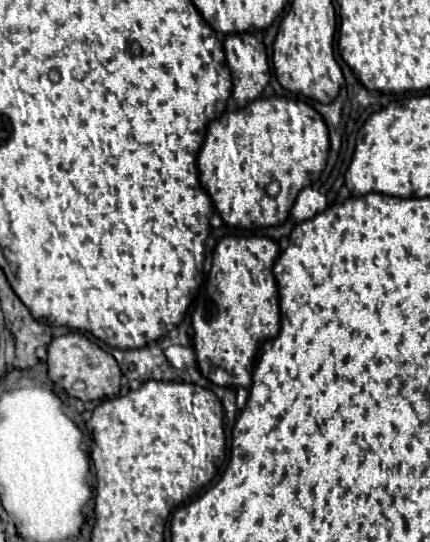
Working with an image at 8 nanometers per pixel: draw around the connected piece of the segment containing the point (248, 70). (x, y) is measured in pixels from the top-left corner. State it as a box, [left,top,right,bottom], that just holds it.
[223,32,269,104]

